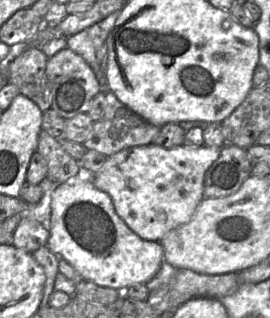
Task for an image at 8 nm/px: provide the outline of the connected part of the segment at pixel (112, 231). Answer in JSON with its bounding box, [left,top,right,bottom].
[47,177,164,290]

